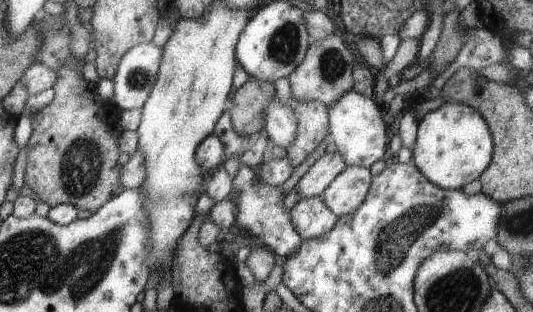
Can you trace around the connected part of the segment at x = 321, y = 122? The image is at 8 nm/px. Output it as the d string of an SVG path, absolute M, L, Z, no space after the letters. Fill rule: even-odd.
M289 99L288 104L297 117L297 128L294 141L288 145L288 149L285 149L285 156L294 168L302 163L329 133L327 107L316 100Z

